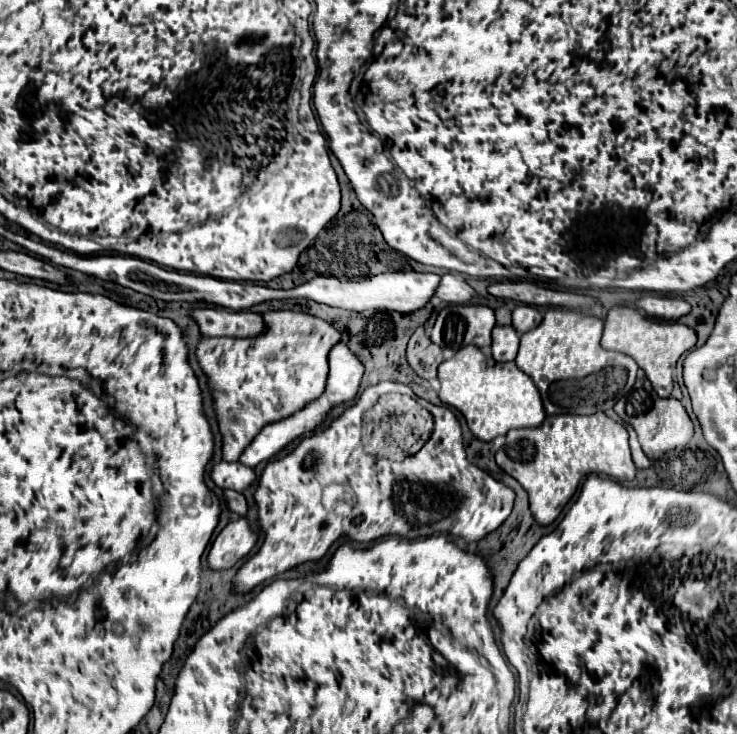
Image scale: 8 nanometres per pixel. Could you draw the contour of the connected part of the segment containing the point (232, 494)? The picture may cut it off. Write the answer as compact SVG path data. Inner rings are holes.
M225 490L225 498L227 498L227 506L231 512L239 514L239 516L245 516L249 512L249 504L245 500L245 496L241 492L235 492L235 490Z

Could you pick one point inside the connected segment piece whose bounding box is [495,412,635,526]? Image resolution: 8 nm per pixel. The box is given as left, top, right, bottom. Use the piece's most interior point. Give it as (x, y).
(549, 461)

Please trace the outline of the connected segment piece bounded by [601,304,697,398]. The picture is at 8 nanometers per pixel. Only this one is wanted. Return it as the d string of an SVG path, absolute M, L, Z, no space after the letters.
M623 304L609 310L609 314L605 318L603 338L601 338L603 348L631 356L639 364L639 368L645 370L645 376L649 378L649 382L653 384L653 390L661 398L671 394L671 390L673 390L671 370L677 364L679 356L683 352L691 350L695 346L695 342L697 342L697 334L689 326L679 324L679 322L669 322L669 320L647 318L647 316L639 314L635 308L623 306Z

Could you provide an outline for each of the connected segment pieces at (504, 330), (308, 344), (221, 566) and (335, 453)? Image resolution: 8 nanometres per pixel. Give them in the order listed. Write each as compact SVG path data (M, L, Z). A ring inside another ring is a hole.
M495 326L493 328L493 358L497 362L511 362L517 356L519 334L513 326Z
M265 312L263 320L267 324L267 334L259 338L203 338L197 348L197 360L209 376L215 396L215 412L223 436L223 460L227 462L237 462L241 452L253 442L263 426L303 410L325 392L325 380L329 378L327 356L329 350L341 342L341 332L337 328L303 312Z
M247 518L229 522L213 540L207 562L213 570L227 570L245 558L257 544L259 536L251 530Z
M397 382L369 386L329 428L315 432L285 458L271 460L265 466L255 490L259 524L265 540L259 552L237 572L237 592L249 592L253 586L279 572L301 562L323 558L339 536L371 542L387 534L413 540L419 536L451 532L463 536L467 542L475 542L487 532L493 532L511 514L515 492L467 460L461 426L455 414L445 406L433 406L421 400L421 406L433 414L435 430L415 456L407 456L403 462L369 456L361 444L363 412L367 412L385 392L401 392L413 398L413 390ZM331 482L353 486L357 502L349 516L337 516L323 508L321 492Z

